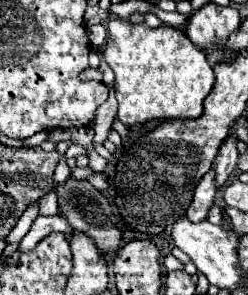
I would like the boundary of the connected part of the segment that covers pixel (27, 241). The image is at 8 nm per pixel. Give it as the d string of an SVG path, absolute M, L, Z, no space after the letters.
M53 215L53 217L37 217L33 221L33 227L29 229L29 233L19 241L19 251L31 251L41 239L45 239L45 235L53 233L53 231L69 231L69 225L65 223L65 219L61 219L61 215Z

